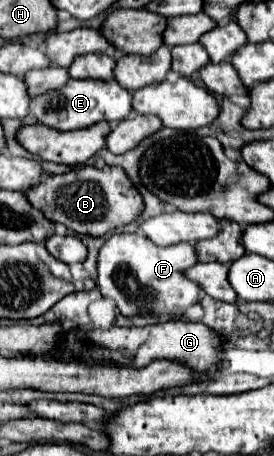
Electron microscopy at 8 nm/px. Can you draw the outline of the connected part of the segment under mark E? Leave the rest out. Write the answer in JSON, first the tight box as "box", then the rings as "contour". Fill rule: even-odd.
{"box":[31,80,133,130],"contour":[[[69,80],[63,88],[33,98],[31,114],[45,126],[59,130],[87,128],[95,122],[121,122],[133,112],[133,96],[119,82],[95,82],[95,80]]]}

